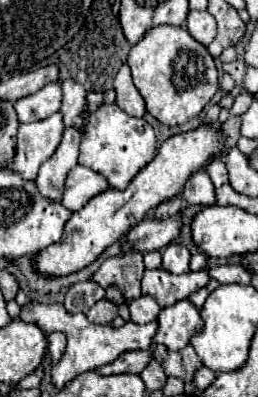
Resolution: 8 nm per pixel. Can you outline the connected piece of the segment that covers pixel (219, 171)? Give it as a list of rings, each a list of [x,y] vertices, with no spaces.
[[[214,159],[214,161],[206,167],[206,171],[208,171],[214,187],[220,187],[220,185],[228,183],[228,171],[226,171],[226,165],[224,165],[222,159]]]

